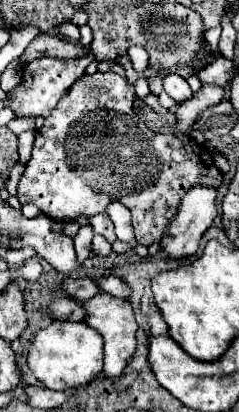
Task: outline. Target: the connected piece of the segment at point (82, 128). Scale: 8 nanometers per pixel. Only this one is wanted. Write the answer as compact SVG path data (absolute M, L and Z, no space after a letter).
M96 72L78 78L62 96L52 114L44 118L44 126L36 130L32 158L18 182L20 204L36 204L42 214L56 222L72 222L80 216L94 216L106 210L106 206L114 198L100 190L140 190L126 196L116 196L116 200L120 200L132 212L136 242L142 246L150 246L152 242L162 238L164 230L178 212L182 196L190 190L190 186L202 184L220 188L222 174L216 168L210 150L206 146L200 146L188 134L182 136L150 132L148 126L142 124L132 110L134 98L136 94L132 84L114 72Z

